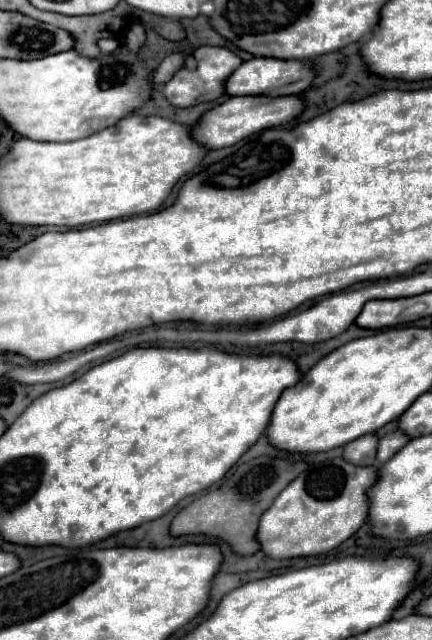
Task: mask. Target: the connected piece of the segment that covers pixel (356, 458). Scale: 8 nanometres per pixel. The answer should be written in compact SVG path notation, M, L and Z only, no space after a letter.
M365 434L345 446L343 458L349 460L351 464L357 464L357 466L377 464L377 460L375 460L377 444L379 444L379 438L375 434Z

